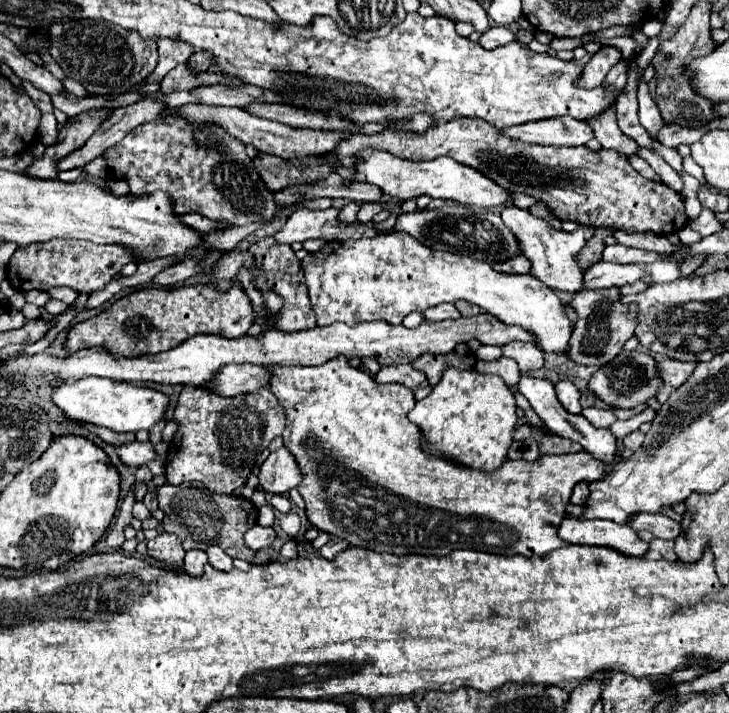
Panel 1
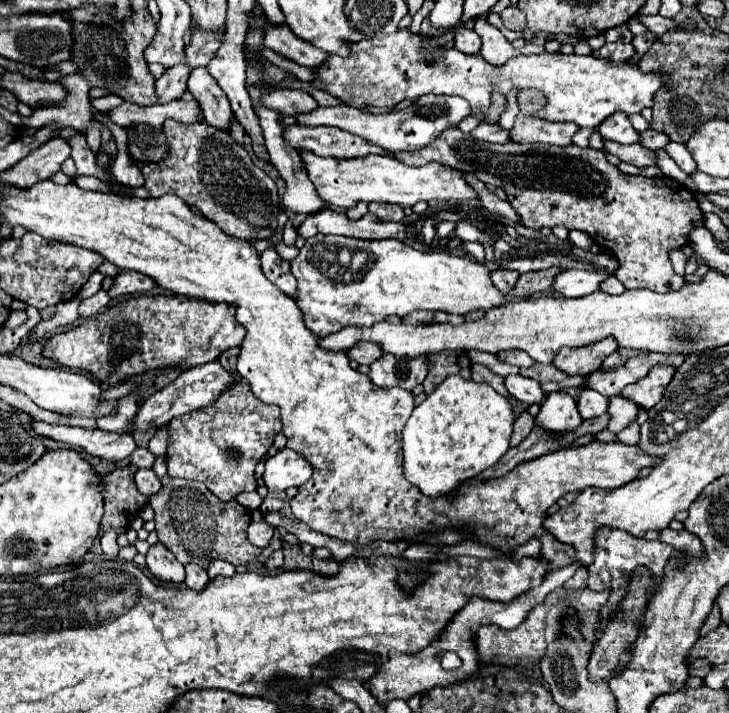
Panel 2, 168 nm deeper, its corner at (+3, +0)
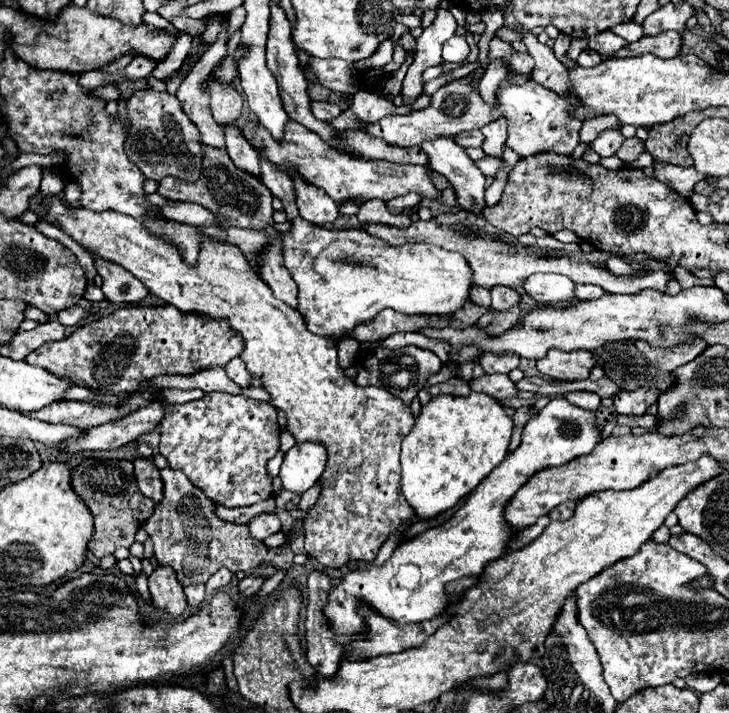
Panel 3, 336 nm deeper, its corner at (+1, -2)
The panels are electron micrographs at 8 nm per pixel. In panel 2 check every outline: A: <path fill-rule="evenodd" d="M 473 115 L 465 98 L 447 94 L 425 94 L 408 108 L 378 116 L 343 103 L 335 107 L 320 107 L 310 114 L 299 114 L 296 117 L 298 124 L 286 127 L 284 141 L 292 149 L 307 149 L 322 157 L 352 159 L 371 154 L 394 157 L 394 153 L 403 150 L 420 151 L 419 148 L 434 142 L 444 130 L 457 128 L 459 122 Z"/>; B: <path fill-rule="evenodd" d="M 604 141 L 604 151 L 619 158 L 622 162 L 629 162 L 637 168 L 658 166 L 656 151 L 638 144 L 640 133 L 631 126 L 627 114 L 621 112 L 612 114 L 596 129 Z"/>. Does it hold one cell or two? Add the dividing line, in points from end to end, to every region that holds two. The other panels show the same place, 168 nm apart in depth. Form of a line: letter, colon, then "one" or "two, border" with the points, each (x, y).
A: two, border (298, 122), (300, 125), (308, 126), (336, 126), (364, 137), (393, 153)
B: two, border (604, 141), (607, 139), (619, 143), (637, 143)

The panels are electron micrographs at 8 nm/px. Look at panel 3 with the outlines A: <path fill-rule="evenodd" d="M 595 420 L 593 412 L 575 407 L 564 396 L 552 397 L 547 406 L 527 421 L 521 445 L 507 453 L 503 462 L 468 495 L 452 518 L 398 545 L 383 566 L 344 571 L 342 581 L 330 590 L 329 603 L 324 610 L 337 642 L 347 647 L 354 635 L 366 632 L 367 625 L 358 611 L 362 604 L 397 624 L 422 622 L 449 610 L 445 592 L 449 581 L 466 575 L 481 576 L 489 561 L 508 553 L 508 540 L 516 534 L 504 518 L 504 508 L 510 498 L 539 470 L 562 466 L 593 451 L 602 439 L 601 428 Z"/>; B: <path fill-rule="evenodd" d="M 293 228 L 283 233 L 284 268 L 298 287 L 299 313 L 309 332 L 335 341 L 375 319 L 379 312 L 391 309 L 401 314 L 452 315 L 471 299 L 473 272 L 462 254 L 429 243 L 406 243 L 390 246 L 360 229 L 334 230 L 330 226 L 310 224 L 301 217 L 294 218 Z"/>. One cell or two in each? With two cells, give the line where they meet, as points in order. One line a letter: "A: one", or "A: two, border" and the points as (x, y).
A: one
B: one

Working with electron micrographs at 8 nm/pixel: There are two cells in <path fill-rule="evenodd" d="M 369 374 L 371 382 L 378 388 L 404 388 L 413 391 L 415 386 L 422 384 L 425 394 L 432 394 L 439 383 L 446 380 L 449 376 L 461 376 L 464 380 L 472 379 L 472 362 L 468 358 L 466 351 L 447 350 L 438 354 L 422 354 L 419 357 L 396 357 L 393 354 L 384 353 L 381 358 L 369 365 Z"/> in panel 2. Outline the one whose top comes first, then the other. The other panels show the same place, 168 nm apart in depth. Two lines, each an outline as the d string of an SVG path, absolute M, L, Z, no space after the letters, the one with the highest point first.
M447 350L431 354L429 372L422 382L425 394L432 394L439 383L453 375L461 376L464 380L472 379L472 362L466 351Z
M384 353L381 358L369 365L371 382L378 388L404 388L413 391L415 386L422 384L429 372L430 353L419 357L396 357Z

